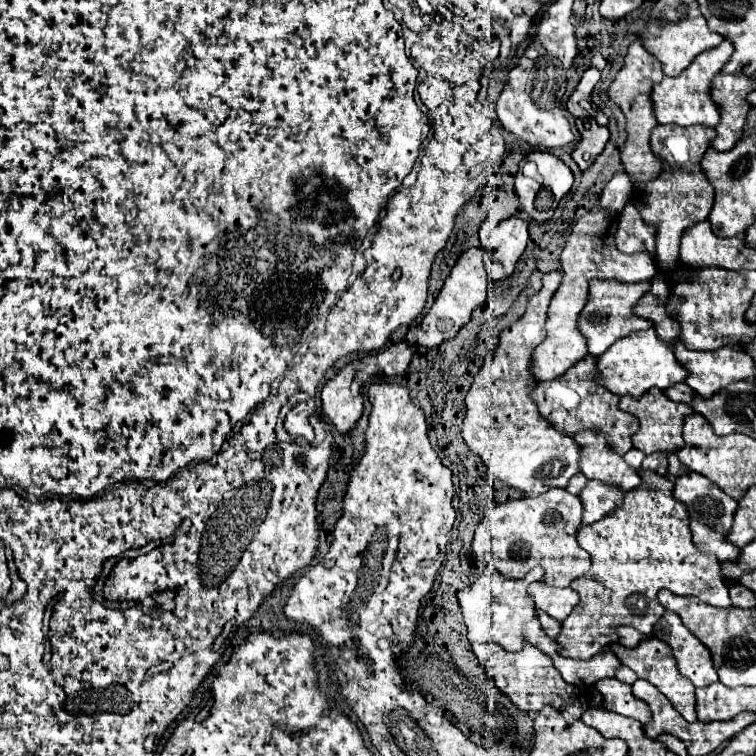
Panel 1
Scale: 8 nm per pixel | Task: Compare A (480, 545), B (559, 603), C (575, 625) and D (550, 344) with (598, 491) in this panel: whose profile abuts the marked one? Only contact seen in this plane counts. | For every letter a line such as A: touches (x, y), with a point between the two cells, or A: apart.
A: touches (582, 508)
B: apart
C: touches (606, 514)
D: apart

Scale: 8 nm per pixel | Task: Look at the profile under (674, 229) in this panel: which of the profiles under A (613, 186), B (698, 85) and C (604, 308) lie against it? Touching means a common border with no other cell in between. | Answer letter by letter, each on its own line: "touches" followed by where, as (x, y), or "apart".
A: touches (632, 194)
B: touches (686, 126)
C: apart

